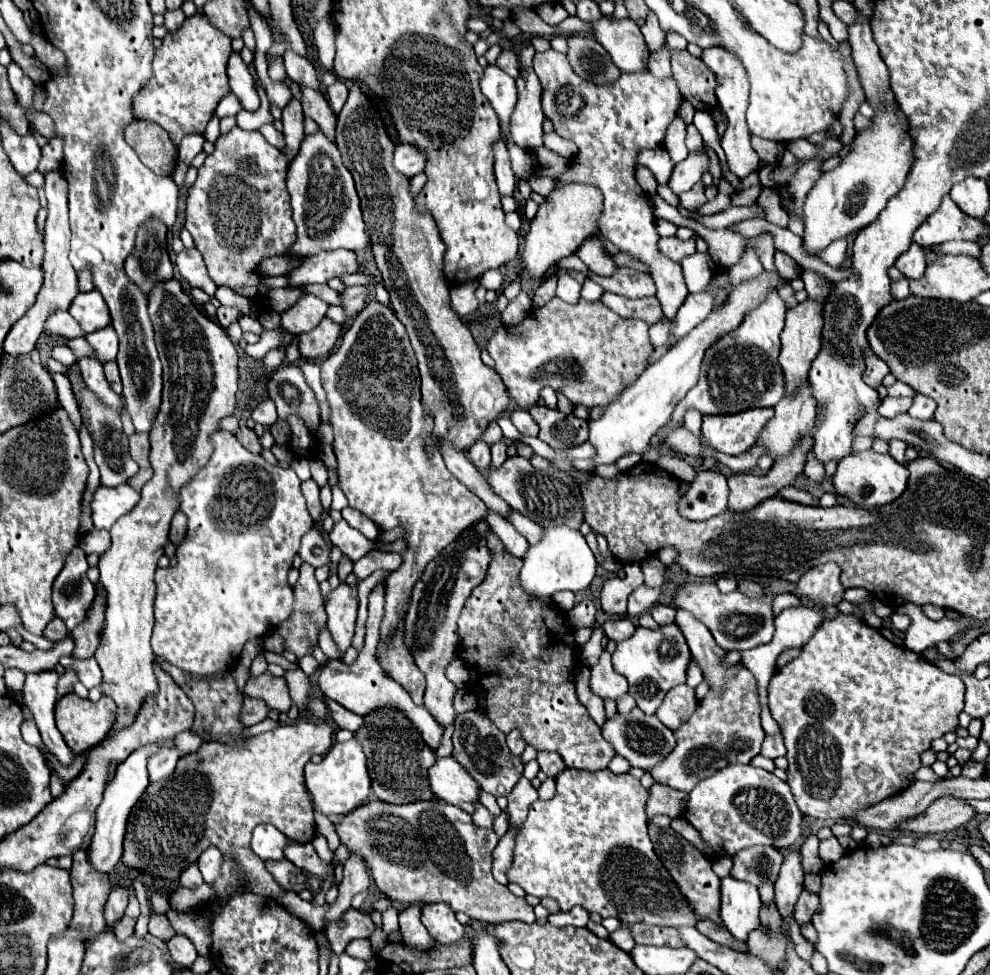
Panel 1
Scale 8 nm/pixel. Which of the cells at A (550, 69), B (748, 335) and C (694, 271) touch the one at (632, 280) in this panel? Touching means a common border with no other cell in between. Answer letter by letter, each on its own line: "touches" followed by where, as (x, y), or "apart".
A: touches (654, 282)
B: apart
C: apart

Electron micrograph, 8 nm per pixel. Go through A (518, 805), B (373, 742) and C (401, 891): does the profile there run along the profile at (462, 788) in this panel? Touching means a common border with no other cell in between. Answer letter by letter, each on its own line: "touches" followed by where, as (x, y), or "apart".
A: apart
B: touches (428, 778)
C: touches (453, 804)

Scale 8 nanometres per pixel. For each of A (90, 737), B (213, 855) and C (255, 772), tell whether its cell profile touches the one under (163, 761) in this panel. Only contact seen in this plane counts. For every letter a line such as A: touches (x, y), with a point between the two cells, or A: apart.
A: apart
B: apart
C: touches (170, 776)

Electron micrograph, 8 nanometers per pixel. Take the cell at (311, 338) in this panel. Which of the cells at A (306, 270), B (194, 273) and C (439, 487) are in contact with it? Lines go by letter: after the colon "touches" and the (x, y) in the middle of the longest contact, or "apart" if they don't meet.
A: apart
B: apart
C: touches (336, 344)

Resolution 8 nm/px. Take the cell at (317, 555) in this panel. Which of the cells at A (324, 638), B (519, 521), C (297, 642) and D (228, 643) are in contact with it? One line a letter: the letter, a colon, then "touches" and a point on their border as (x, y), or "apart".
A: apart
B: apart
C: touches (310, 564)
D: touches (301, 538)

